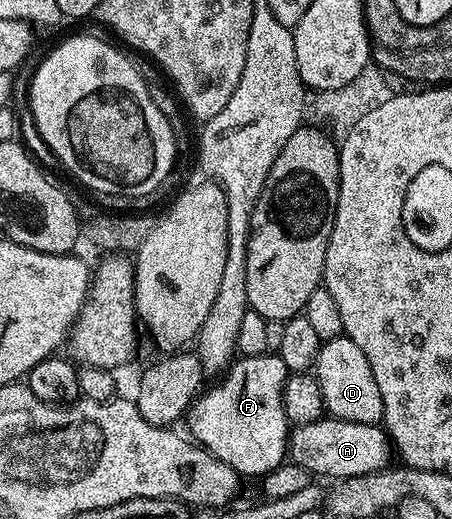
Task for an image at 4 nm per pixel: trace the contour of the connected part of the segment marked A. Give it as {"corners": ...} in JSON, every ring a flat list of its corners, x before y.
{"corners":[[323,416,306,426,296,426,290,434,290,458,298,466,305,466,313,475,325,474,328,480,350,476,377,474,389,469,388,457,394,454,394,446,383,425,342,422,338,418]]}

